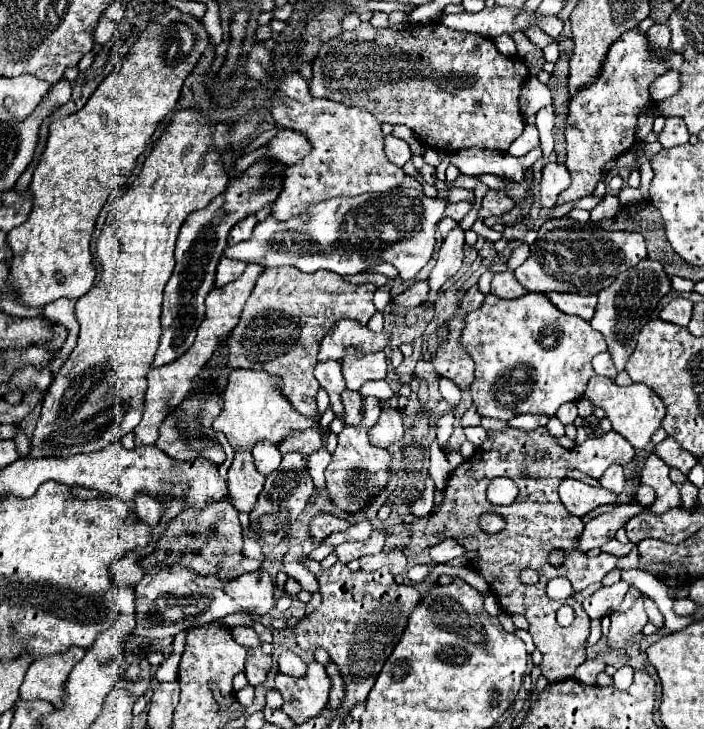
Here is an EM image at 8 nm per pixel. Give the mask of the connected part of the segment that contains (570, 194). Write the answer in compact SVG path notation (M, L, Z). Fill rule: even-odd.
M639 28L627 30L615 40L601 64L601 74L589 86L577 90L569 100L567 116L567 170L571 174L571 186L561 192L557 204L567 204L577 198L593 194L597 182L605 180L603 168L609 160L615 160L623 152L631 150L637 142L639 114L651 102L649 86L655 78L669 72L667 56L649 42L647 34Z

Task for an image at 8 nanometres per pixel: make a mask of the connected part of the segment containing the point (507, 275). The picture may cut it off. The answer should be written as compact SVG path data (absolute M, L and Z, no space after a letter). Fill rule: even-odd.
M499 272L495 274L493 282L491 282L491 294L499 296L499 298L519 298L523 294L527 294L527 290L513 278L513 272Z

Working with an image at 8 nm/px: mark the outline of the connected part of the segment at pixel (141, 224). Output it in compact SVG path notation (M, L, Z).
M187 108L173 114L165 132L155 140L151 154L145 158L137 182L133 182L111 208L101 236L97 238L95 258L101 266L99 282L77 300L75 316L81 326L77 346L69 360L55 374L51 388L43 398L39 422L35 426L29 452L25 458L41 456L71 456L81 452L99 452L133 432L141 422L143 396L147 390L147 372L161 336L161 300L163 288L175 266L175 240L181 222L199 208L205 208L219 190L225 190L229 176L221 154L245 142L261 126L261 110L255 108L243 114L235 124L213 124L199 108Z

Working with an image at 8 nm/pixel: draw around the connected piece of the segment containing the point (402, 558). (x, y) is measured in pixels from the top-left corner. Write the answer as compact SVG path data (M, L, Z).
M401 548L385 550L385 552L379 552L373 556L363 556L363 558L359 558L359 562L361 562L363 572L375 572L375 570L387 568L393 576L397 576L407 570L407 556Z

